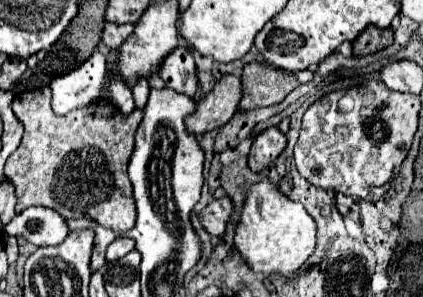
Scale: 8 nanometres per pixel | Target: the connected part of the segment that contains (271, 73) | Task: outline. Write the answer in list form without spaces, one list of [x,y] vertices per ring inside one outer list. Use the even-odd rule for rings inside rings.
[[[246,63],[242,73],[242,99],[240,105],[276,105],[300,83],[312,81],[312,71],[288,73],[274,69],[268,63]]]

